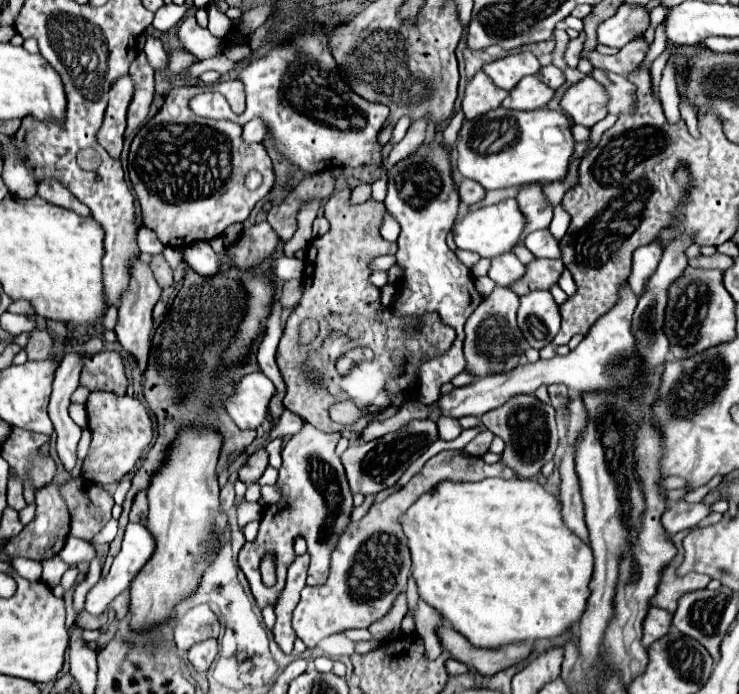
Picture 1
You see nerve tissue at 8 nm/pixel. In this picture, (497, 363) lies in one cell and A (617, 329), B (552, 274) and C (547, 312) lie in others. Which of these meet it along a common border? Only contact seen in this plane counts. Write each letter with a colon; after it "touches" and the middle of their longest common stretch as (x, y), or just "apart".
A: touches (500, 372)
B: touches (513, 291)
C: touches (518, 324)

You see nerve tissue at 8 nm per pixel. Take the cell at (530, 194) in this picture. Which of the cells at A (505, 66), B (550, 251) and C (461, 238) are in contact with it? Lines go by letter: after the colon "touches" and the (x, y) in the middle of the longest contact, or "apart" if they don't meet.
A: apart
B: touches (536, 230)
C: touches (522, 213)

